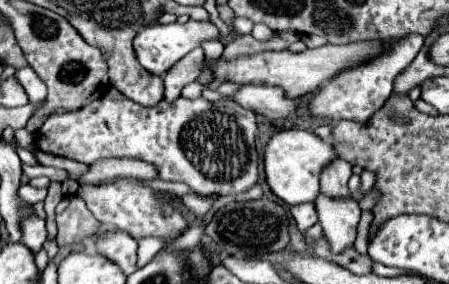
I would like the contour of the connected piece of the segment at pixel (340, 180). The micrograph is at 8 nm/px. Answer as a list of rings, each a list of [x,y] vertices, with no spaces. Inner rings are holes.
[[[337,157],[323,169],[321,175],[321,193],[327,193],[331,197],[351,197],[347,189],[347,181],[353,175],[353,165],[349,161],[343,161]]]

